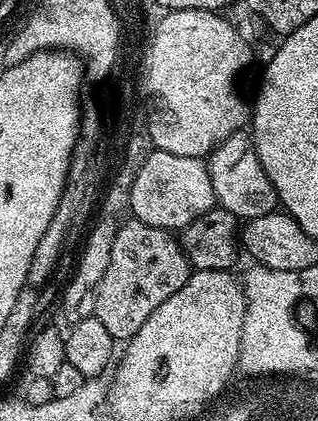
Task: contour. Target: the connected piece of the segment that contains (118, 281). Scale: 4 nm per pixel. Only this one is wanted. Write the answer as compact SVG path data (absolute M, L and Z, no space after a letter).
M129 218L128 223L121 222L116 229L114 245L110 249L110 265L106 265L106 273L102 273L102 281L98 281L98 293L94 301L94 309L98 321L106 325L113 339L127 341L146 325L146 317L166 301L166 297L174 297L182 285L186 285L190 274L188 258L184 256L184 250L180 247L179 238L171 230L162 227L151 227L142 221Z

